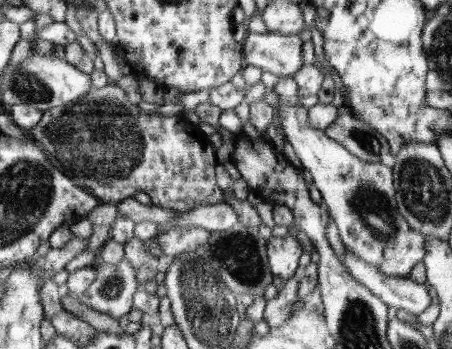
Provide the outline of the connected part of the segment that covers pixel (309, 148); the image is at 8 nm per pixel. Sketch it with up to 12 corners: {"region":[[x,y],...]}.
{"region":[[279,78],[285,140],[346,250],[408,278],[423,234],[397,208],[392,169],[308,124]]}

